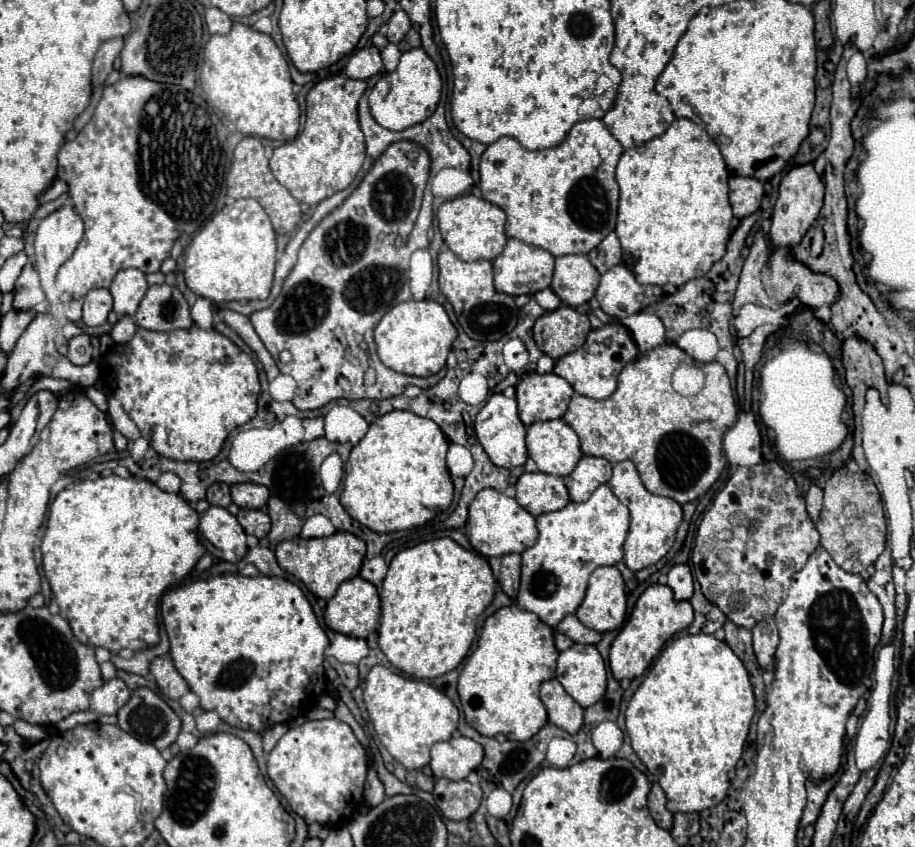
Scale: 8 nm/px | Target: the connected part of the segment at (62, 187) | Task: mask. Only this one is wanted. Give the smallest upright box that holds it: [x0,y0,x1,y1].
[40,179,68,203]

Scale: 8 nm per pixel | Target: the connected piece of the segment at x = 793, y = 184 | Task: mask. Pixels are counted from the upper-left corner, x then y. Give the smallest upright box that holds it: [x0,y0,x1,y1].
[762,165,838,309]

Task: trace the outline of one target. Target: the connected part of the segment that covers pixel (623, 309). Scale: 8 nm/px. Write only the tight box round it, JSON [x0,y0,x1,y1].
[596,265,662,319]

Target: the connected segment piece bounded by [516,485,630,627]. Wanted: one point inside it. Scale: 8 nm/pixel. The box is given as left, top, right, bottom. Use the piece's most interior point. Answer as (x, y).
(574, 541)

